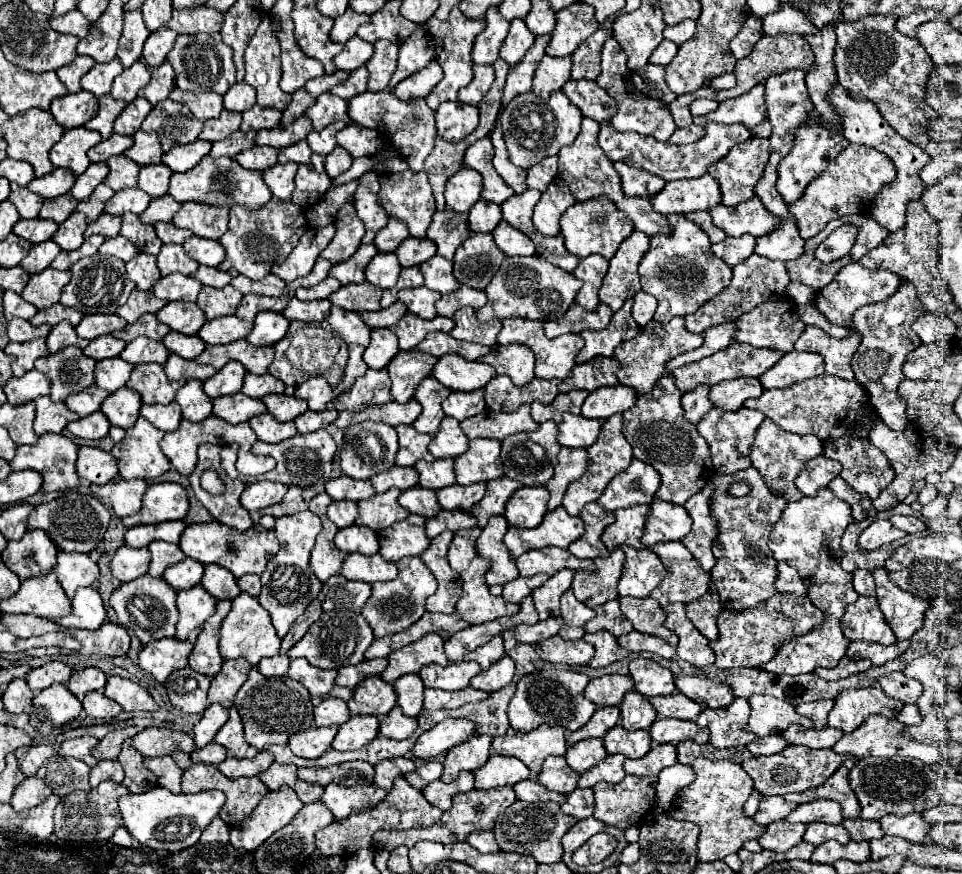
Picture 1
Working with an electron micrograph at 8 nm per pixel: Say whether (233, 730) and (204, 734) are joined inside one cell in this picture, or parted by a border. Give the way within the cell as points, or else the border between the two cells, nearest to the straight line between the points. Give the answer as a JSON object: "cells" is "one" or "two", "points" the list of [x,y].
{"cells":"two","points":[[214,741],[217,732],[219,732],[219,730],[227,723],[227,720],[229,719],[228,709]]}

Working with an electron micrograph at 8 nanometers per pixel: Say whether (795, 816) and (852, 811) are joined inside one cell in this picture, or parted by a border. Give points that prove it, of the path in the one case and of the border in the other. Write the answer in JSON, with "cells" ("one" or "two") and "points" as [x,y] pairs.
{"cells":"two","points":[[796,805],[813,802],[813,800],[818,799],[834,800],[841,805],[844,818]]}

